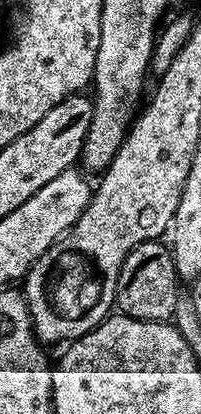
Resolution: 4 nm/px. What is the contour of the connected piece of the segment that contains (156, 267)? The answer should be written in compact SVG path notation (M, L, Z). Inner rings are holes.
M160 239L148 240L135 246L135 250L131 250L131 254L127 254L127 258L119 270L119 282L117 283L115 308L120 315L130 316L136 320L162 322L168 321L172 317L179 291L179 277L170 245L161 243L165 242Z

